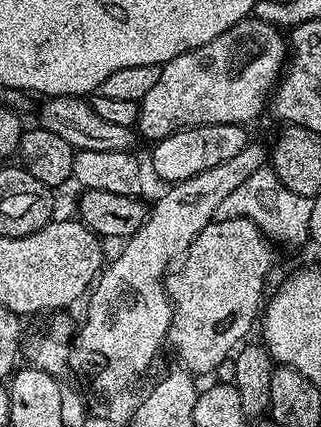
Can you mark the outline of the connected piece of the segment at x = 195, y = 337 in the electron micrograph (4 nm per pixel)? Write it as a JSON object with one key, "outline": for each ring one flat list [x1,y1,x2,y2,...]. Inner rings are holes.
{"outline":[[216,218,205,226,205,230,201,230,201,234,197,234,190,250,178,265,179,273,175,277,172,275,169,280,169,299,173,305,169,344,175,347,176,354,184,360,180,361,192,373,211,372,221,367,226,360,228,363,232,353,248,339,246,336,254,324,256,327,265,307,263,291,267,288,266,276,275,264,274,250,272,241,264,236,258,226,245,218]]}

